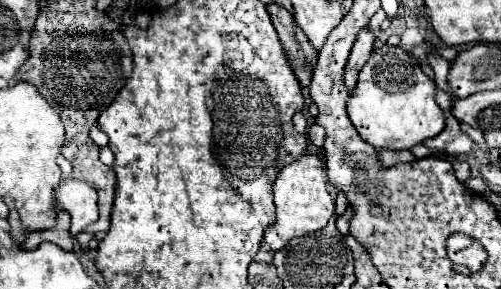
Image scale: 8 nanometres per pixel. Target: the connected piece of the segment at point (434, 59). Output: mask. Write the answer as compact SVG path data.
M428 53L426 57L428 57L430 67L432 67L432 69L434 69L434 73L436 73L436 85L438 85L440 89L444 89L444 91L448 91L448 93L450 93L448 83L446 83L446 75L448 75L448 71L450 71L450 63L448 63L446 59L442 59L442 57L438 57L438 55L434 55L434 53Z

